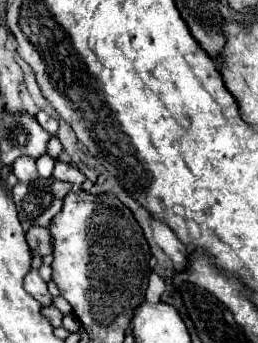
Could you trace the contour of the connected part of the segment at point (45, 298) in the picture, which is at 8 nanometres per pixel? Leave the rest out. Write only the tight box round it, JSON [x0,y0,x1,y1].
[25,270,51,306]

